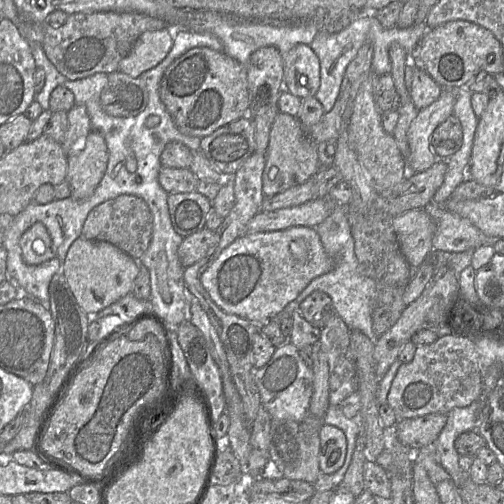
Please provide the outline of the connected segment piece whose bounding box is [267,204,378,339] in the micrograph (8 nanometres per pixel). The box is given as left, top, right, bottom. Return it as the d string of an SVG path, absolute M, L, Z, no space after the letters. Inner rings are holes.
M334 204L331 214L324 221L318 224L315 227L315 229L320 236L320 239L325 251L329 256L331 256L335 260L336 262L335 267L330 272L313 279L306 286L306 288L301 291L301 293L294 301L290 302L281 312L276 314L273 318L271 318L267 322L280 323L281 320L288 317L292 317L292 314L295 311L297 310L299 311L300 303L307 296L309 296L314 291L321 291L329 295L329 297L332 300L335 313L338 314L338 316L346 323L346 325L349 327L350 330L359 330L369 338L374 339L375 334L372 328L371 314L372 314L373 306L377 297L377 291L378 291L377 283L373 279L361 274L359 271L358 259L354 253L354 239L351 233L351 224L349 221L348 205Z

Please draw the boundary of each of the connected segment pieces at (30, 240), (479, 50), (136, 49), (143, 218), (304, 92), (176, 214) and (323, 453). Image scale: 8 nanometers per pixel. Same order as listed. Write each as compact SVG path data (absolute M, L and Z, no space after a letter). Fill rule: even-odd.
M37 222L20 237L19 245L22 259L28 265L39 265L53 258L54 247L46 227Z
M454 20L428 29L411 52L409 62L428 73L442 88L464 87L479 74L502 73L503 50L500 41L487 28Z
M170 28L144 32L119 62L118 71L133 78L140 77L164 60L173 46L173 39L174 30Z
M122 194L99 204L89 212L81 236L88 240L109 242L139 260L149 247L152 229L153 216L146 202L138 196Z
M298 44L284 56L284 90L303 100L315 97L320 81L320 61L310 45Z
M197 191L169 194L167 203L173 228L183 238L204 229L212 209L211 200Z
M323 424L319 430L319 437L319 469L322 473L332 474L339 470L345 461L346 436L341 429L333 425Z

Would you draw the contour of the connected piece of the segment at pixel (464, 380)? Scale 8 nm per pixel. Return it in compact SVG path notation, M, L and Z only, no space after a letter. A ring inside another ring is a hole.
M440 335L431 344L416 345L413 359L399 367L387 396L387 403L398 419L447 414L456 407L467 407L482 392L482 377L475 340L457 335Z

